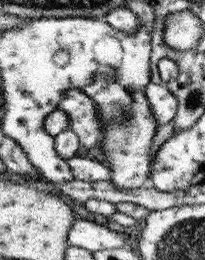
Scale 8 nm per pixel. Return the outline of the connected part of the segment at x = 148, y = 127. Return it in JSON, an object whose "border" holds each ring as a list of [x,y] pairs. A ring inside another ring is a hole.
{"border":[[[102,73],[94,76],[93,82],[83,90],[96,101],[97,116],[101,117],[99,146],[110,162],[109,170],[112,175],[109,181],[118,188],[128,190],[148,185],[152,171],[150,146],[158,124],[145,90],[142,93],[131,93],[110,75],[106,76]]]}

